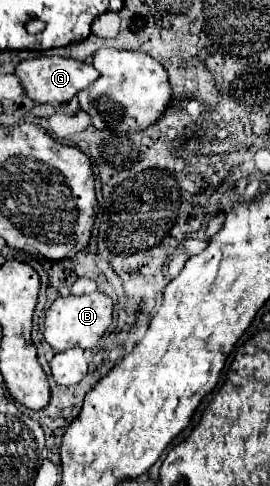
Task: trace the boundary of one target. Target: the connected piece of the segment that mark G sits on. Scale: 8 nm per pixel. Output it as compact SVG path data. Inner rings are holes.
M42 56L42 58L32 58L32 60L20 62L16 66L16 76L20 78L20 82L26 90L26 96L32 98L34 102L64 104L64 102L72 100L88 84L92 84L100 74L88 62L80 62L74 58L60 58L60 56Z

